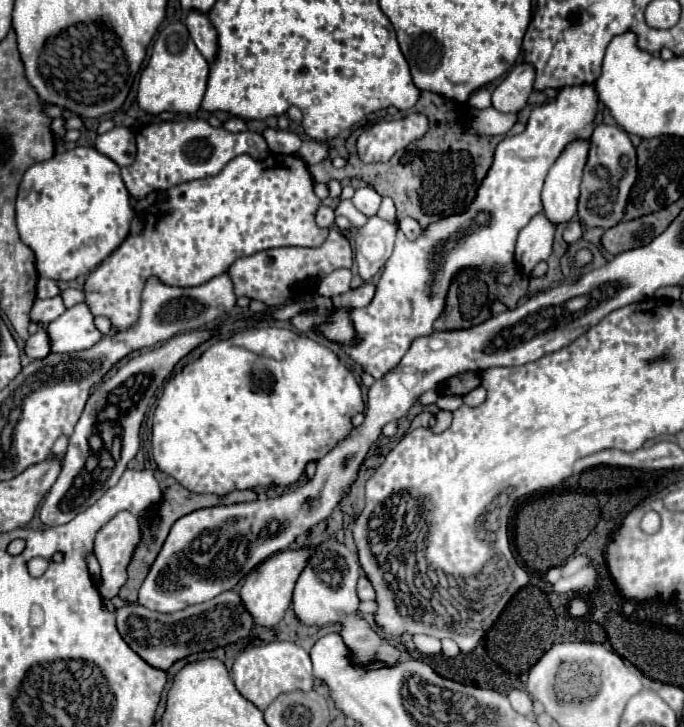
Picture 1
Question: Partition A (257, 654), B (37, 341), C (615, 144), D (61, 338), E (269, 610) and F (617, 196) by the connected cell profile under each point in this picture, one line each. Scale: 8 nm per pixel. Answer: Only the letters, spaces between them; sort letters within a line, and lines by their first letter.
A
B
C F
D
E

